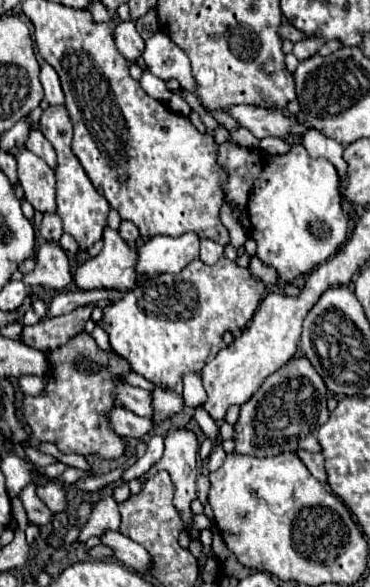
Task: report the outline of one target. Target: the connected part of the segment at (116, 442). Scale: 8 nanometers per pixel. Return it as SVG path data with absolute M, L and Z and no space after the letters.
M86 333L76 335L66 347L48 351L48 359L52 361L52 379L46 383L46 393L40 397L24 397L24 421L32 437L56 443L62 453L96 453L106 459L120 457L126 449L124 439L110 429L100 413L114 407L112 383L130 371L130 365L122 363L118 355L100 351L96 341Z

